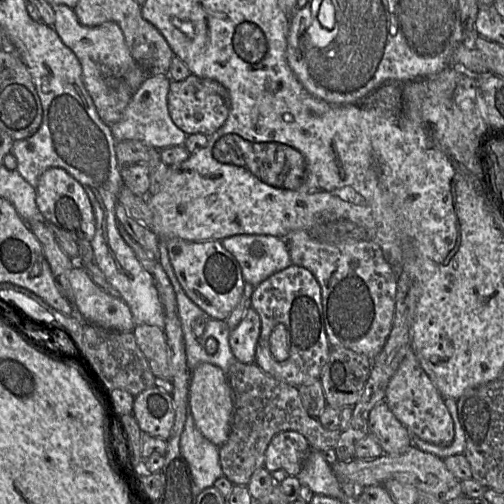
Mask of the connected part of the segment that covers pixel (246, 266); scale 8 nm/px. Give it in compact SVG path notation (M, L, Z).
M241 234L224 238L221 243L238 261L245 282L253 287L293 264L282 237Z

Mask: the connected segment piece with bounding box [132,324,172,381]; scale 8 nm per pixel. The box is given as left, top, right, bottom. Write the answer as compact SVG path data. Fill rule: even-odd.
M137 325L133 329L136 342L156 377L170 380L170 350L164 331L157 326Z

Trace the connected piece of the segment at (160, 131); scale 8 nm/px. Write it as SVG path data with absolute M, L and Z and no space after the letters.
M149 75L134 91L120 120L111 126L116 142L138 140L159 151L163 148L183 145L187 134L172 121L167 105L167 97L172 80L168 75Z

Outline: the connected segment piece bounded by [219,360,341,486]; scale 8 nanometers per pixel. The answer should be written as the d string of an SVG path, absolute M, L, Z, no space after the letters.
M236 360L226 371L228 383L232 389L234 400L234 411L228 439L219 446L219 462L223 476L234 485L246 486L252 474L263 467L265 452L271 439L279 432L292 430L302 434L308 441L310 450L323 451L327 448L334 448L337 444L340 429L326 429L319 422L318 418L310 416L305 410L298 388L282 381L271 374L261 370L255 363L243 363Z

